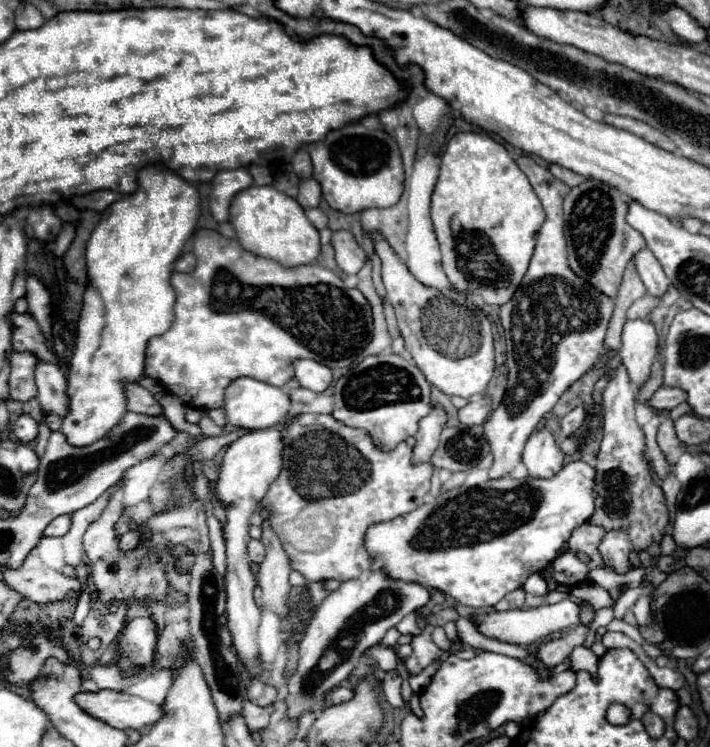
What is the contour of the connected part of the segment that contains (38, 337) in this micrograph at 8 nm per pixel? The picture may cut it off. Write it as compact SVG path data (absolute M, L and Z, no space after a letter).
M13 313L13 351L29 351L35 353L41 361L57 361L53 351L47 345L47 339L43 331L39 329L37 321L25 313L17 315Z

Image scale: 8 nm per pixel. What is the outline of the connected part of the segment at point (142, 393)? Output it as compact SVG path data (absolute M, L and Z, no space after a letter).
M129 385L127 391L127 409L133 413L141 413L141 415L149 415L149 417L159 417L163 415L163 407L157 403L157 399L143 389L141 385Z

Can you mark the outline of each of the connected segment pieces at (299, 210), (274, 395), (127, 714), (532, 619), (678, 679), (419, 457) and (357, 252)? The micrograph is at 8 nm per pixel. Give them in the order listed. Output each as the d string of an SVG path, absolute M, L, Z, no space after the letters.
M251 185L249 189L237 193L229 213L231 225L237 231L237 239L249 253L273 259L283 267L309 265L321 255L319 231L307 219L305 209L297 203L297 199L277 191L273 185Z
M239 377L225 389L225 407L223 409L227 413L227 423L255 431L255 429L267 429L267 427L283 423L291 411L291 399L279 387L273 387L269 383L263 383L263 381L257 381L251 377Z
M101 689L95 693L79 691L73 699L85 713L117 729L139 731L145 725L153 725L163 713L161 707L157 707L151 701L109 689Z
M563 599L555 605L541 605L541 607L529 607L529 609L511 609L511 611L491 611L491 613L475 613L473 615L473 625L479 633L483 633L489 639L497 639L503 643L515 643L515 645L531 645L537 641L543 641L545 637L557 633L557 631L567 631L575 627L581 619L583 605Z
M643 655L641 659L643 659L647 671L651 673L651 677L655 679L655 683L657 683L659 687L669 687L669 689L673 689L673 691L677 691L677 689L683 687L683 681L685 681L685 679L683 679L681 673L677 673L675 669L669 669L669 667L657 667L655 661L649 659L647 655Z
M433 407L433 413L429 413L429 417L421 419L421 425L419 425L419 431L417 431L417 443L413 447L413 463L415 465L421 465L421 463L429 463L437 445L439 445L439 435L441 435L441 429L445 425L447 417L445 413L441 411L441 407Z
M337 231L333 233L331 245L335 249L335 259L339 269L343 269L347 275L355 275L361 271L361 267L367 261L367 253L357 245L353 233L349 231Z

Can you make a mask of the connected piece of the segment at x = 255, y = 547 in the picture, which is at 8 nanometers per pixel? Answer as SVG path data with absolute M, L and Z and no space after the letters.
M251 539L249 545L247 545L247 551L249 551L249 559L253 563L261 563L263 557L265 557L265 547L263 547L263 543L259 539Z

